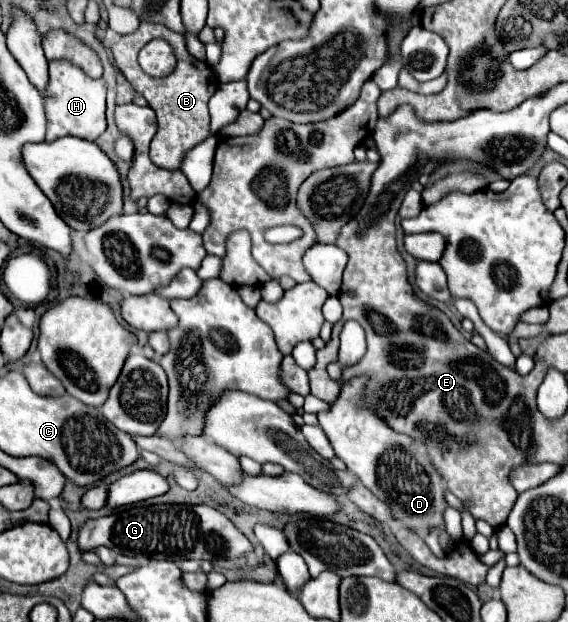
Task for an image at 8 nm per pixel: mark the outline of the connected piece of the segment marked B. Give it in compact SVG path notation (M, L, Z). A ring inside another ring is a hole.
M141 24L137 28L137 32L127 34L127 36L117 34L111 28L97 28L97 38L101 40L103 46L111 44L111 52L113 52L113 58L117 60L117 68L131 82L131 86L141 96L147 98L149 106L157 112L159 130L151 142L151 160L161 168L179 170L183 156L210 136L210 115L207 110L207 102L219 85L213 68L207 62L199 62L189 54L183 34L177 34L161 24ZM153 38L167 40L169 44L173 44L173 50L177 52L177 68L173 74L169 74L165 78L153 78L153 76L145 74L137 64L139 50Z

